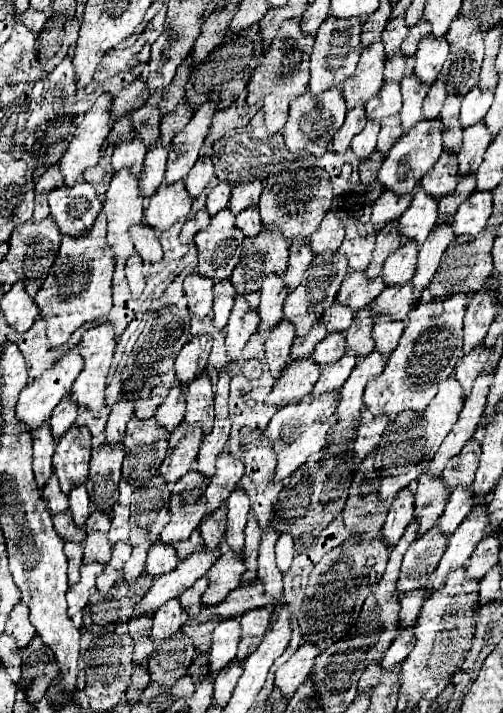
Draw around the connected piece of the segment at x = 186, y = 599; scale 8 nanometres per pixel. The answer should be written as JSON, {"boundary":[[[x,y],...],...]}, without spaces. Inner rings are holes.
{"boundary":[[[204,575],[204,577],[200,577],[190,589],[186,589],[182,595],[180,595],[180,601],[182,601],[182,605],[184,605],[184,611],[188,613],[188,615],[196,615],[198,611],[200,611],[200,597],[202,597],[202,593],[206,591],[206,587],[208,587],[208,577]]]}

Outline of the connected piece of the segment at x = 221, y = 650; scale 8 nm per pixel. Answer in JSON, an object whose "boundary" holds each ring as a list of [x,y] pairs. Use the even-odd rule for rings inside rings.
{"boundary":[[[224,619],[212,633],[210,649],[210,671],[220,671],[236,657],[236,647],[240,643],[240,623],[238,619]]]}

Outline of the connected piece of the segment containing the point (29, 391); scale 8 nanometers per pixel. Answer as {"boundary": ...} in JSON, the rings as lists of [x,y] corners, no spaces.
{"boundary":[[[72,347],[72,349],[66,351],[60,359],[56,359],[50,369],[46,369],[40,377],[36,377],[34,381],[30,381],[30,383],[22,389],[20,399],[18,399],[18,405],[16,405],[16,415],[18,415],[18,419],[20,419],[22,423],[26,423],[26,425],[30,427],[30,431],[34,431],[34,429],[38,429],[42,423],[46,423],[46,421],[50,419],[50,415],[52,415],[52,409],[54,409],[62,399],[68,397],[68,393],[70,393],[70,389],[72,389],[72,383],[76,381],[78,373],[82,371],[82,365],[84,365],[84,359],[82,359],[78,347]]]}

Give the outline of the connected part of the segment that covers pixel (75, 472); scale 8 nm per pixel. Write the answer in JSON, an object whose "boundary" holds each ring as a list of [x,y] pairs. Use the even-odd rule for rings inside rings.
{"boundary":[[[70,427],[60,437],[54,451],[54,473],[58,475],[64,493],[68,493],[74,485],[86,483],[90,451],[92,443],[88,427]]]}

